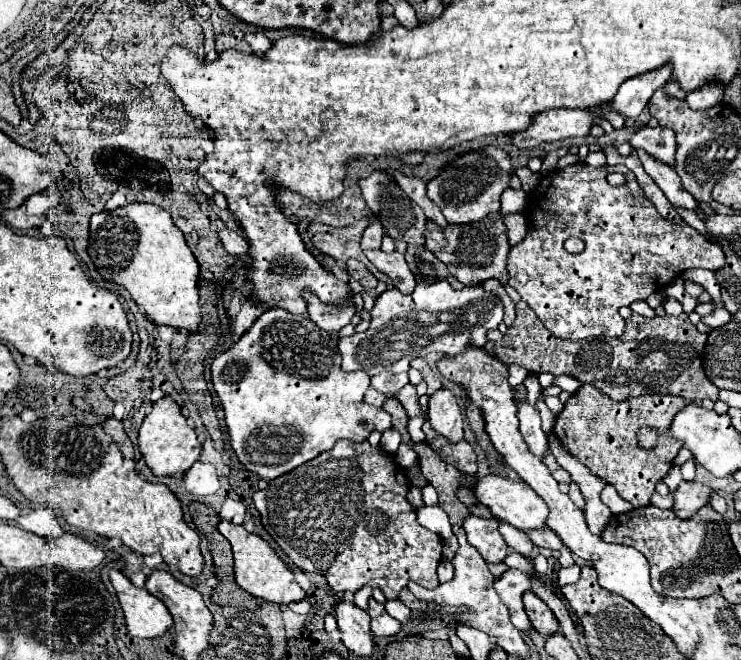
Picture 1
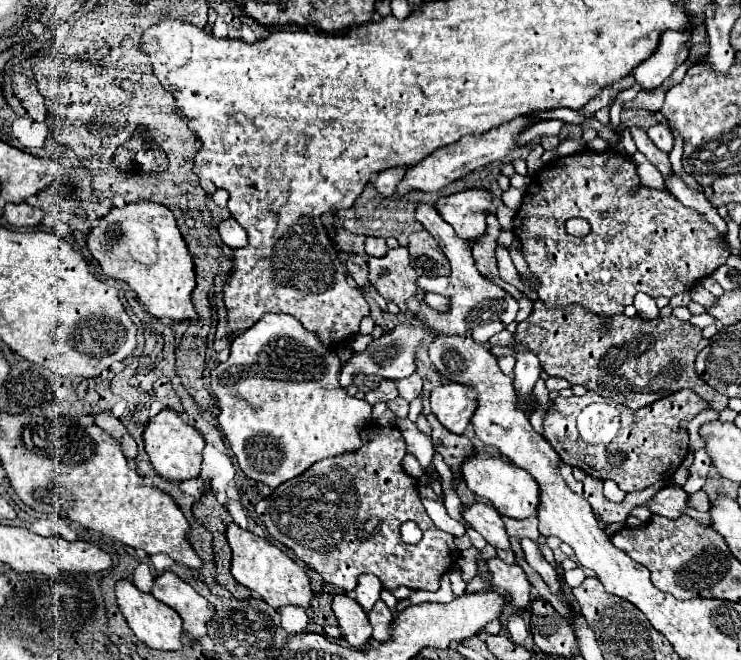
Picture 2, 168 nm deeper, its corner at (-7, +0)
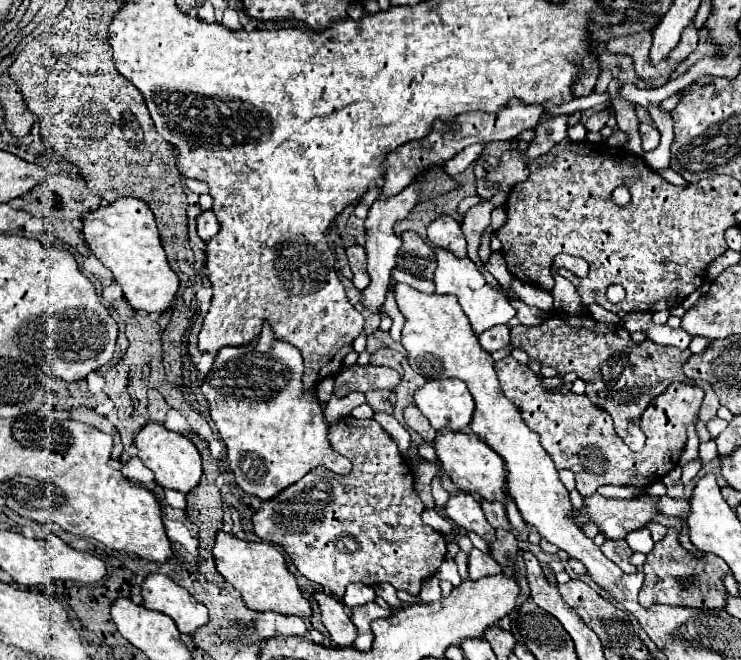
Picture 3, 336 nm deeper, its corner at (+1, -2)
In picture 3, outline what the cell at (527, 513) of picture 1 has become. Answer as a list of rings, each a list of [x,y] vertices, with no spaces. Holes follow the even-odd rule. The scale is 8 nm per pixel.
[[[442,430],[436,434],[434,442],[436,456],[442,464],[442,470],[452,478],[452,482],[458,486],[462,492],[470,492],[480,496],[482,500],[488,502],[508,502],[508,492],[506,492],[506,464],[498,452],[494,452],[486,442],[478,440],[476,436],[468,434],[450,434],[450,430]]]

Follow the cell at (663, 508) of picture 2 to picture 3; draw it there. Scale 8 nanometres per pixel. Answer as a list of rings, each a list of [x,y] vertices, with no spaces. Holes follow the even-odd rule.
[[[592,494],[586,498],[584,512],[576,512],[576,516],[578,524],[594,520],[606,538],[618,540],[654,520],[660,514],[658,500],[658,496],[650,494],[640,494],[638,498],[630,500],[610,500],[602,498],[600,494]]]

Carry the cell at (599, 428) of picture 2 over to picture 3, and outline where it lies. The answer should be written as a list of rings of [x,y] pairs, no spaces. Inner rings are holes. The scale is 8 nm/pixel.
[[[506,356],[502,358],[500,362],[494,364],[496,368],[496,374],[500,378],[500,386],[506,394],[508,400],[512,400],[526,426],[530,426],[532,430],[536,430],[536,434],[540,434],[540,444],[544,446],[544,450],[550,454],[552,462],[556,464],[556,468],[568,468],[576,474],[576,490],[582,494],[582,496],[588,496],[588,494],[594,494],[598,486],[604,486],[604,484],[612,484],[612,486],[636,486],[636,488],[644,488],[648,484],[654,484],[654,482],[660,482],[664,478],[664,474],[668,474],[676,464],[678,464],[678,458],[686,446],[686,440],[688,440],[688,426],[694,424],[698,420],[698,410],[700,410],[700,402],[702,402],[702,388],[698,386],[692,386],[692,384],[684,384],[684,382],[672,382],[664,394],[656,396],[648,408],[644,410],[642,418],[640,418],[640,428],[642,432],[646,434],[646,446],[642,452],[632,452],[624,440],[614,432],[614,422],[610,418],[610,414],[598,406],[594,406],[586,396],[576,396],[572,392],[568,392],[566,396],[554,392],[554,394],[548,394],[548,390],[540,384],[538,376],[524,364],[518,364],[512,356]]]

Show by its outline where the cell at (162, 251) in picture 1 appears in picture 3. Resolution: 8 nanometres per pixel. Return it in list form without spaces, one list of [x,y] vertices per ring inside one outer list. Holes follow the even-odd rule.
[[[124,196],[114,204],[90,212],[84,218],[82,232],[92,254],[114,274],[114,280],[122,286],[124,296],[134,310],[160,316],[174,306],[180,280],[168,264],[154,214],[144,200]]]

